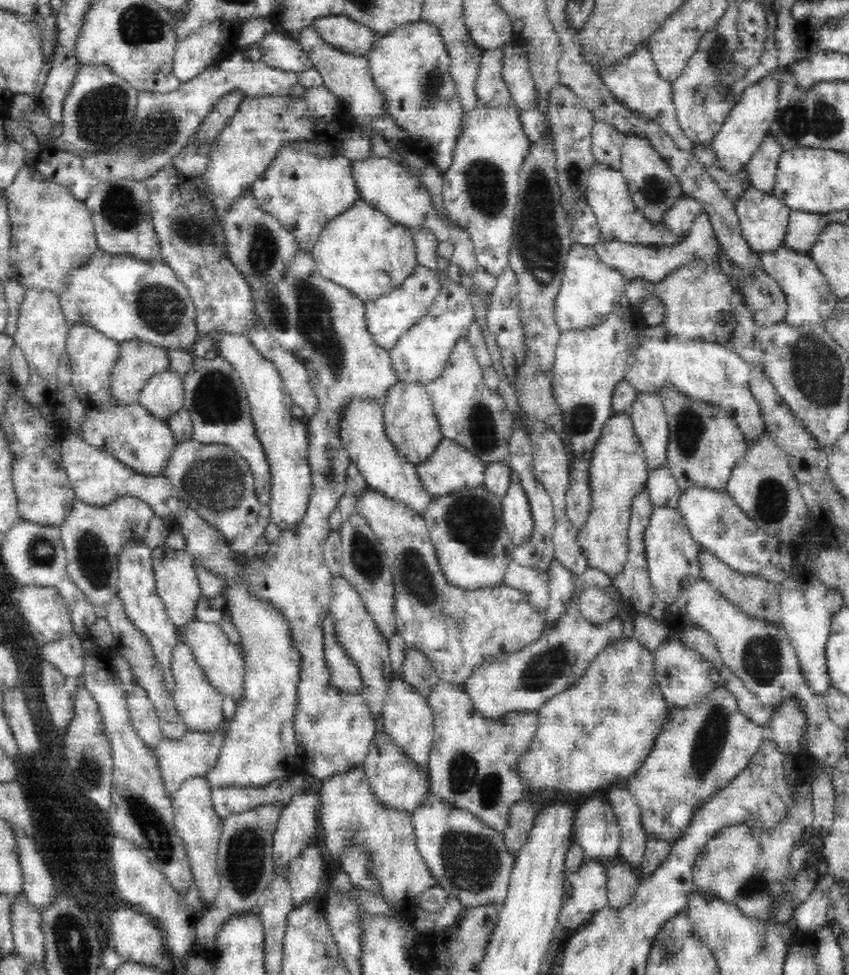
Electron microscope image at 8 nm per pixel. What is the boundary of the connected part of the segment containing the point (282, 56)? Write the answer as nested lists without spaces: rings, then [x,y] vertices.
[[[277,31],[262,42],[262,49],[263,60],[276,68],[297,74],[315,68],[312,56],[304,50],[304,45],[296,37]]]

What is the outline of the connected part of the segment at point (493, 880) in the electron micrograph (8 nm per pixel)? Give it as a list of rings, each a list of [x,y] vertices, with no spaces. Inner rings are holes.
[[[425,794],[418,804],[407,811],[409,823],[413,832],[414,845],[427,866],[427,871],[435,884],[442,887],[449,895],[460,897],[466,906],[479,905],[488,901],[500,905],[507,893],[507,884],[511,875],[511,868],[515,861],[510,857],[503,842],[503,835],[495,830],[486,828],[473,814],[459,808],[446,806],[434,794]]]

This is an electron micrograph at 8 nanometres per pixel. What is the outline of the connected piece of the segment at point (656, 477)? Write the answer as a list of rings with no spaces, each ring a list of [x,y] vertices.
[[[665,463],[648,468],[643,486],[654,505],[672,508],[675,507],[678,493],[682,489],[678,486],[674,473]]]

